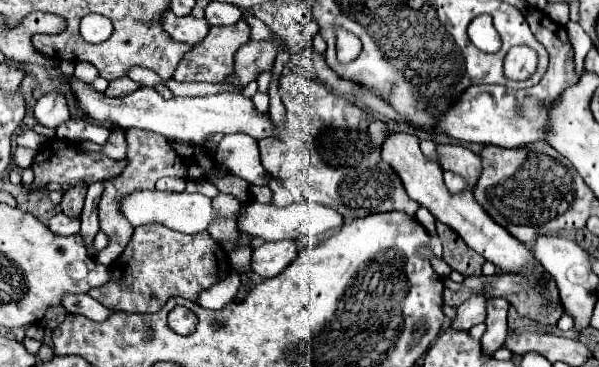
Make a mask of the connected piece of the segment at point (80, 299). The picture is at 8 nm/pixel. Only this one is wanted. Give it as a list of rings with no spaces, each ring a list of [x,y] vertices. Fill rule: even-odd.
[[[67,295],[67,299],[63,299],[63,307],[67,313],[81,313],[93,321],[105,321],[111,315],[111,309],[103,307],[89,295]]]

